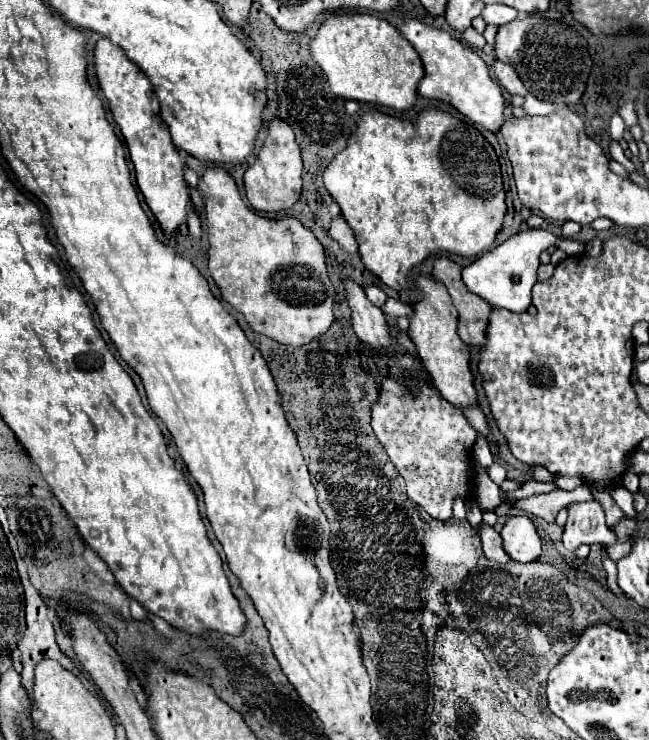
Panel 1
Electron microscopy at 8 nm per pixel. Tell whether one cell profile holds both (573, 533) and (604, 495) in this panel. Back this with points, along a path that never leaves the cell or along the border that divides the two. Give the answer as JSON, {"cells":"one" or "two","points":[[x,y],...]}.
{"cells":"two","points":[[595,499],[599,499],[599,501],[603,503],[606,524],[608,525],[608,528],[610,530],[615,531]]}

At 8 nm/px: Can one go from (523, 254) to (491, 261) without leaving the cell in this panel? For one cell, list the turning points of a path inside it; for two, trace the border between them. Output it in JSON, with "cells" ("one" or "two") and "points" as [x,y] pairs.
{"cells":"one","points":[[507,254]]}

